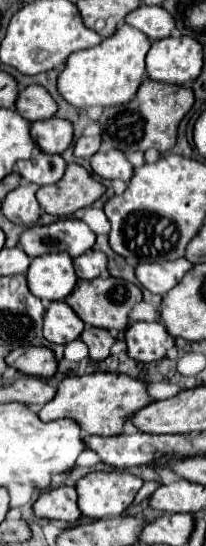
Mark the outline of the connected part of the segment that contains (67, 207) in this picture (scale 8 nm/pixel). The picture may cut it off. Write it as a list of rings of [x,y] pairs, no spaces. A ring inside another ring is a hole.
[[[71,163],[57,183],[37,191],[37,199],[45,213],[55,217],[69,217],[77,209],[89,207],[103,193],[105,187],[101,183],[97,183],[81,165]]]

